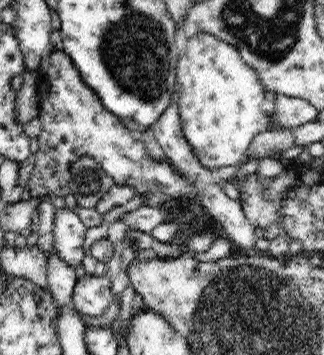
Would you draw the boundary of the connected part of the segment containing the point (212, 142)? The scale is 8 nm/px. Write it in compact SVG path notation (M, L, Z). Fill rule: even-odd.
M207 33L194 35L187 44L182 59L177 61L175 69L176 96L174 103L182 121L181 135L191 147L197 163L206 169L215 170L224 165L239 166L247 157L253 139L266 132L270 125L269 107L265 102L265 87L258 73L240 58L238 50Z

